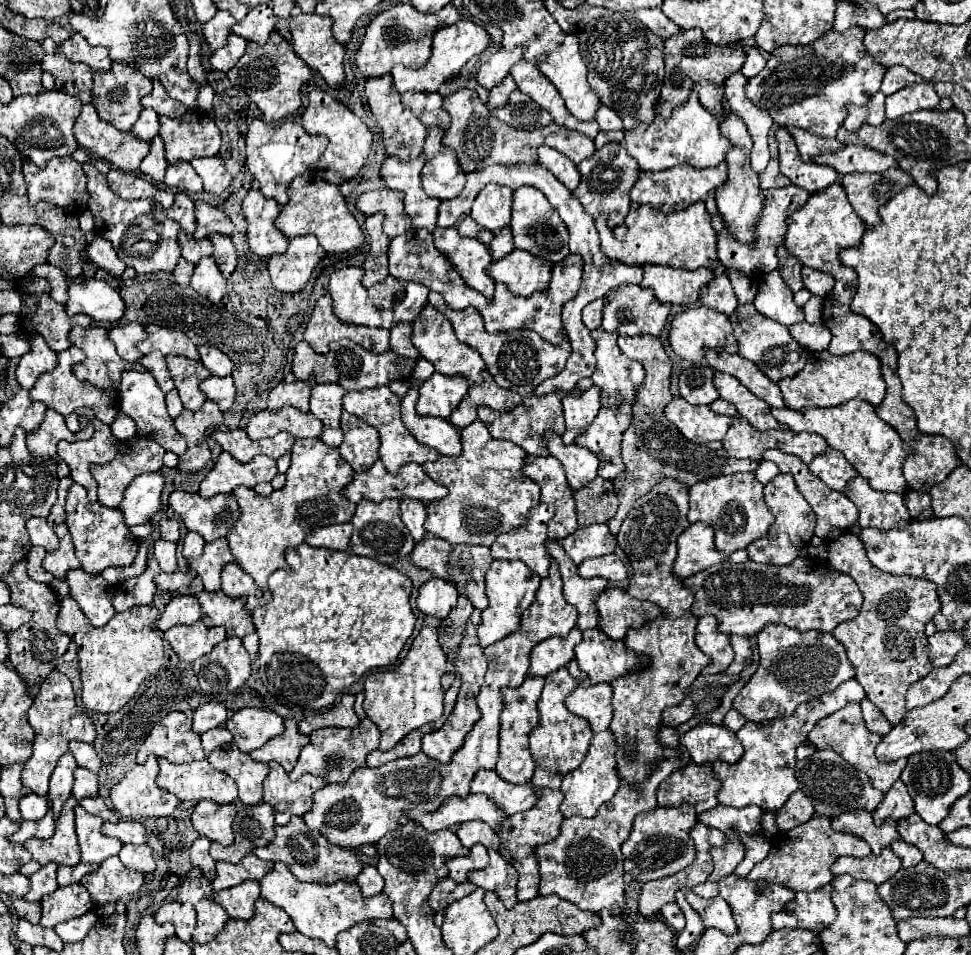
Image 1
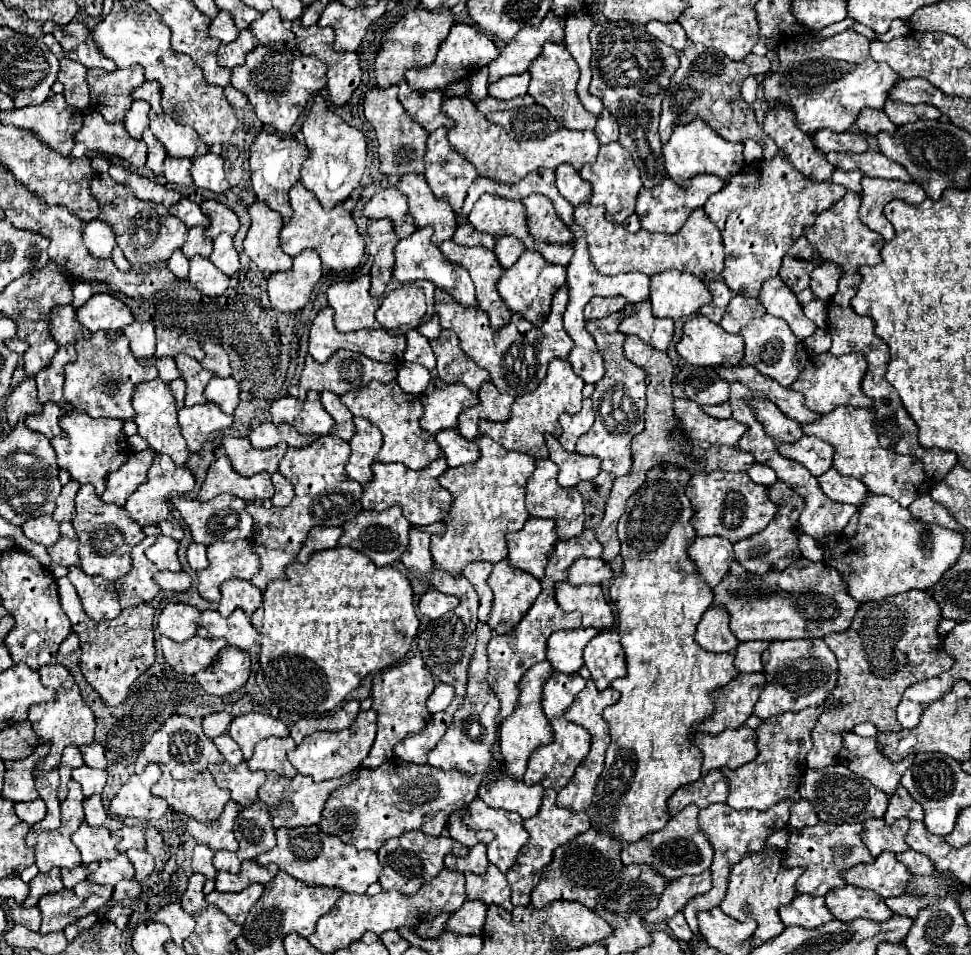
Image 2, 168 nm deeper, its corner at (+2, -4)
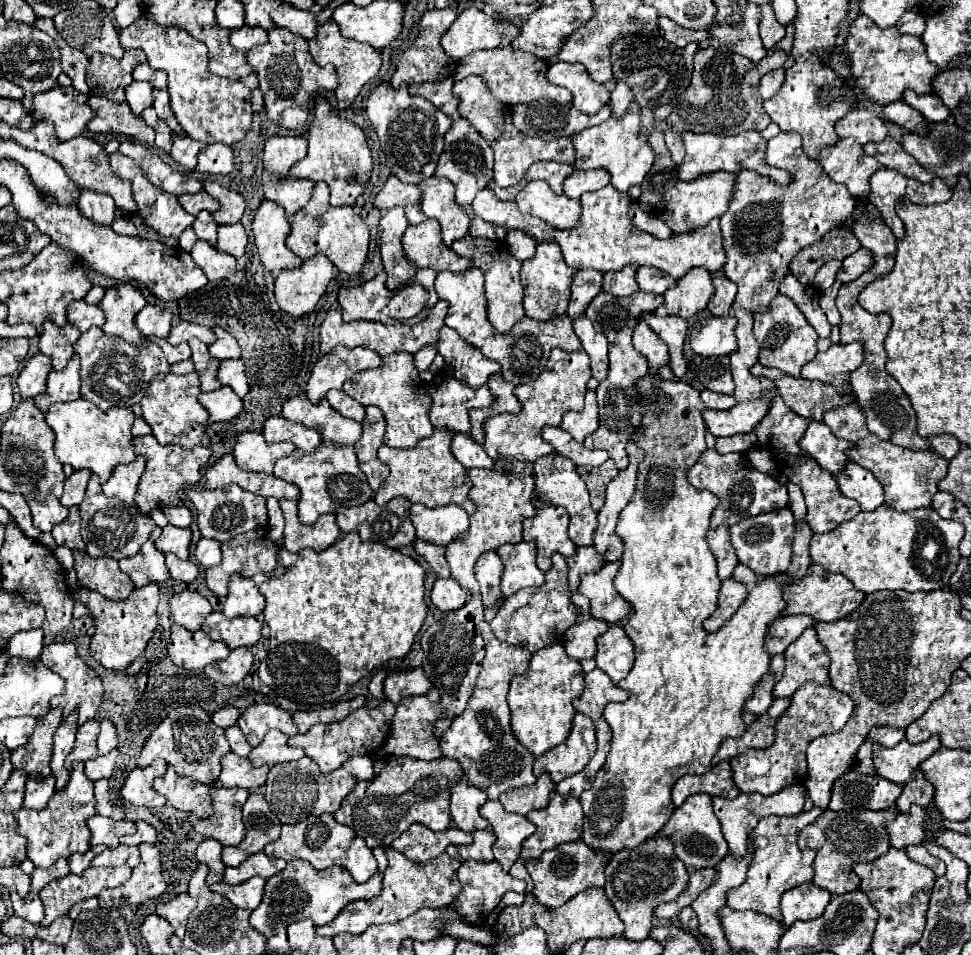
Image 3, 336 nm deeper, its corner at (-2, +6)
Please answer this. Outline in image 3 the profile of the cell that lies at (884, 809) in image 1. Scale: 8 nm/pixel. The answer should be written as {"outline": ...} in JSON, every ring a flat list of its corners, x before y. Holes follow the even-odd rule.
{"outline":[[918,771,914,775,912,781,908,781,902,789,902,795,896,801,896,809,900,813,908,813,912,805,920,805,920,807,930,807,932,805,932,797,934,797,934,789,932,785,924,779,924,775]]}

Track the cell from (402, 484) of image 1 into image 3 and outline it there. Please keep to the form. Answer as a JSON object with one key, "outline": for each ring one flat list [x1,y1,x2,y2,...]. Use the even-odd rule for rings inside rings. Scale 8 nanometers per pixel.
{"outline":[[434,429,434,435,420,441,414,449,392,449,382,445,378,449,378,459,388,465,390,473,382,481,380,489,374,493,374,501,378,505,386,505,390,499,402,495,410,503,422,503,430,509,454,503,458,507,464,507,468,513,474,513,476,505,468,499,470,485,464,483,466,469,456,461,456,457,452,457,450,443,452,443,450,431]]}

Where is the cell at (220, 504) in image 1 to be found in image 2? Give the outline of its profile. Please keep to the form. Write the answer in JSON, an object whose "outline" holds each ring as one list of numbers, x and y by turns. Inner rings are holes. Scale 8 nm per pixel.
{"outline":[[222,493,214,497,212,501,198,501,198,499,184,499,184,497,172,497,172,505,180,511,182,519,192,531,192,539,202,545,212,545,216,541,238,541,238,539,248,539,254,529,254,519,244,511,246,501,232,497,228,493]]}

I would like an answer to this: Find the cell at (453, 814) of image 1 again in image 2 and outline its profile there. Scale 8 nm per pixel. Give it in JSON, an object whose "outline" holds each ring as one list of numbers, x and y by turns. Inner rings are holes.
{"outline":[[478,797,468,807,470,807,470,815,466,817,468,827,488,829,496,835,496,839,490,843,488,861,496,865,502,873,506,873,514,865,522,845,528,841,528,833,522,827,522,817,516,813,488,807]]}

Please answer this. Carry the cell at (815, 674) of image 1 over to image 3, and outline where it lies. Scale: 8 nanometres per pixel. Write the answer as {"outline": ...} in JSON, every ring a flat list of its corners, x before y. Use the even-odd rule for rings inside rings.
{"outline":[[808,627,804,633,788,645,784,651,786,667,782,679,774,685,774,697,792,697,792,693,806,685,808,681,828,685,828,665,830,657,824,645,820,643,816,629]]}

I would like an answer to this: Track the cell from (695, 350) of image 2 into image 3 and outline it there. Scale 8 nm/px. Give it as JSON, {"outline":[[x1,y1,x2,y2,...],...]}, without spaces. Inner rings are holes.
{"outline":[[700,317,690,331,690,345,702,357,730,355,738,349,736,317]]}

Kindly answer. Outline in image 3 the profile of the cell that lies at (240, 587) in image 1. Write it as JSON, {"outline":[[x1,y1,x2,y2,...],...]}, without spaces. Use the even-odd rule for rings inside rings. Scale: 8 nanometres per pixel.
{"outline":[[232,575,228,583,228,595,222,613,232,619,238,615,254,615,258,617,264,609,264,595,258,591,256,583,252,579]]}

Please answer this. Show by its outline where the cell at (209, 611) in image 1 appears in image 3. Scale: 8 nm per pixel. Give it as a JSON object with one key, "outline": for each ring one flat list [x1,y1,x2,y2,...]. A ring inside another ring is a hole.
{"outline":[[212,611,202,629,212,637,212,639,220,639,228,645,228,649,236,649,236,647,252,647,254,643,258,643,260,639,260,631,262,631,262,623,256,617,236,617,236,619,228,619,224,617,220,611]]}

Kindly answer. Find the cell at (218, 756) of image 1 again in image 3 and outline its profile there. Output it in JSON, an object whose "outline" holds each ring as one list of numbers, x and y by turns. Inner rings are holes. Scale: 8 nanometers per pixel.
{"outline":[[228,753,222,761,220,785,222,787,242,787,242,789,260,789,266,783,268,765,254,767,248,759]]}

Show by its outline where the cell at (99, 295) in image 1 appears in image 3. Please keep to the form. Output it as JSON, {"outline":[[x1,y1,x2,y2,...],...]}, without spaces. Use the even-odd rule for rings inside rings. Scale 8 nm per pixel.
{"outline":[[118,283,106,289,98,307,106,315,102,331,112,337,122,337,132,345,140,345,140,331,134,325,134,315,146,305,138,287,130,283]]}

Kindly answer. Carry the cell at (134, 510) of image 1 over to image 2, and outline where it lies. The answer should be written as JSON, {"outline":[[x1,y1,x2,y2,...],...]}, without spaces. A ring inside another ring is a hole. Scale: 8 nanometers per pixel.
{"outline":[[158,455,156,463,152,463,152,467,148,471,148,481,142,483,132,493,132,497,128,497,128,503,124,505,124,509,142,527,146,527,146,525,158,525,160,521,168,519,168,515,170,515,168,501,170,501,172,493,190,493,194,489,194,485,196,485,196,479,194,479,194,475,192,475,192,471,188,467,176,467,172,463,172,459,168,459,168,455]]}

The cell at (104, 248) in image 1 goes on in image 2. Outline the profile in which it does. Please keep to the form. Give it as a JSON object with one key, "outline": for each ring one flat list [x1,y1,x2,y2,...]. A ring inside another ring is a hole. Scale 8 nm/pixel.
{"outline":[[100,219,84,223,82,239,84,239,84,245,88,247,88,251,94,257,102,257,102,259,108,259,112,247,116,245,112,227,108,227,108,223,104,223]]}

